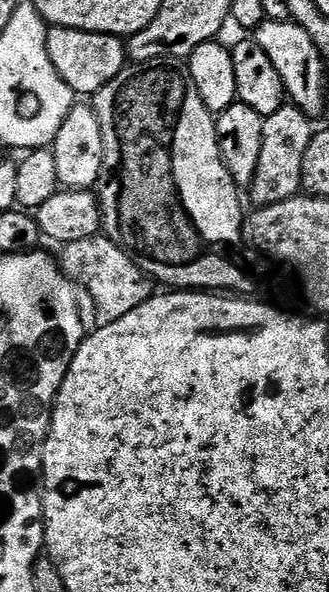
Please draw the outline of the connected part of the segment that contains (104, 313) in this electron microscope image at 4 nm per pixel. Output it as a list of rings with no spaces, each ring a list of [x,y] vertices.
[[[100,234],[93,238],[81,238],[62,249],[61,267],[72,280],[81,285],[86,295],[87,292],[91,295],[91,304],[95,307],[94,323],[99,326],[117,322],[117,318],[125,318],[129,310],[137,310],[137,306],[141,306],[157,292],[152,277],[144,269],[144,273],[139,269],[140,261],[118,239],[115,240],[110,240],[107,234]]]

